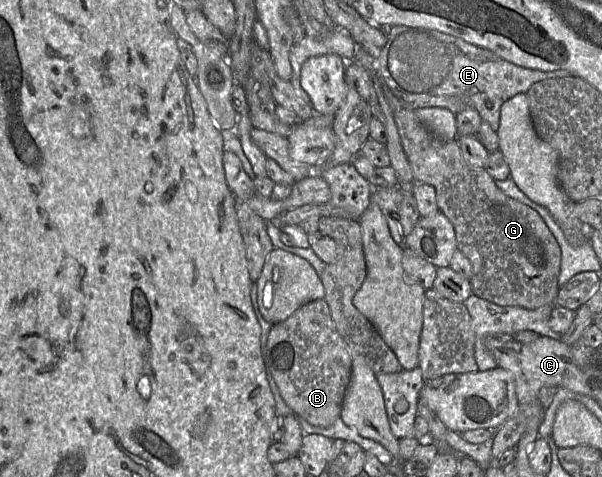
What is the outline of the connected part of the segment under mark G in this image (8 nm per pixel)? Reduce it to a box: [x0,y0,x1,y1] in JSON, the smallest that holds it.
[407,140,561,310]

